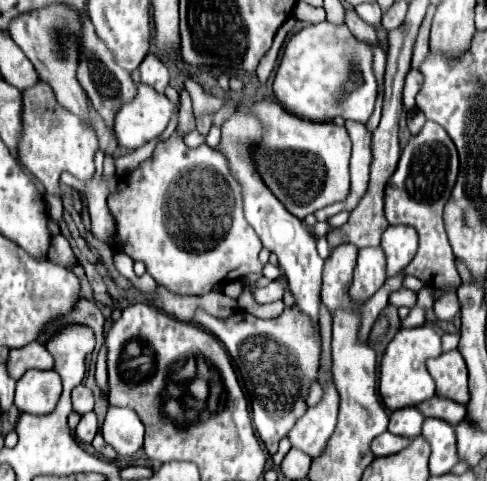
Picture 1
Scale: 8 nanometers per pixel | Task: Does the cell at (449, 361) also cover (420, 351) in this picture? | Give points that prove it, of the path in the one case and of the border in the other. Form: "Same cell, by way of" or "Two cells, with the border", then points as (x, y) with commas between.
Two cells, with the border (435, 395), (436, 385), (426, 368), (426, 362), (429, 359), (437, 358), (443, 352)

